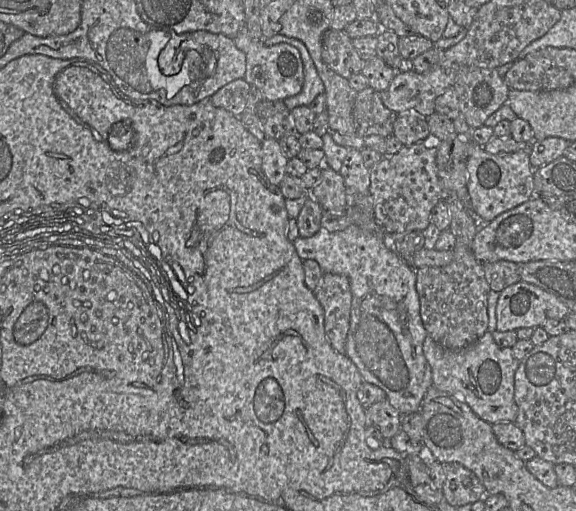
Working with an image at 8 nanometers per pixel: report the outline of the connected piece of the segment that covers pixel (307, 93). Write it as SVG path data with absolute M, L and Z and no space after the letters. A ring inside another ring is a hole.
M277 34L269 38L262 38L262 42L266 46L287 43L294 46L301 55L304 64L304 83L302 90L297 95L283 100L290 111L297 106L309 106L316 96L324 92L324 84L317 73L308 49L302 41L293 37Z

